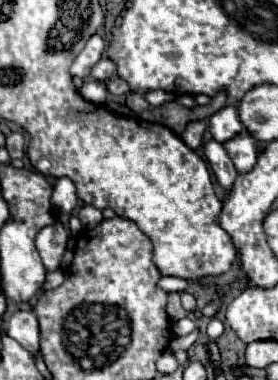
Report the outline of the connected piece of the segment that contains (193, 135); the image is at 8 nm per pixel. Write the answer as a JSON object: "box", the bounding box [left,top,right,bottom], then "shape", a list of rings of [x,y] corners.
{"box":[181,120,207,148],"shape":[[[195,120],[195,122],[189,122],[185,132],[181,134],[181,140],[189,146],[189,148],[199,148],[201,142],[203,142],[203,132],[207,130],[207,122],[205,120]]]}

